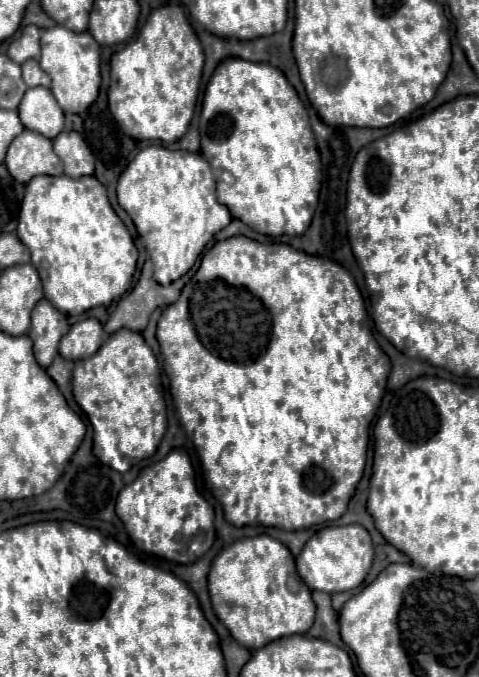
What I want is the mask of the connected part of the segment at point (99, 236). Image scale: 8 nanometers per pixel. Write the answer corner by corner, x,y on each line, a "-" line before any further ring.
36,176
26,184
26,196
20,210
18,238
32,254
32,264
36,266
44,296
52,306
56,306
64,314
82,314
94,306
108,306
112,300
120,298
132,282
138,250
128,234
124,222
114,212
106,188
94,178
84,176
80,180
72,180
68,176

